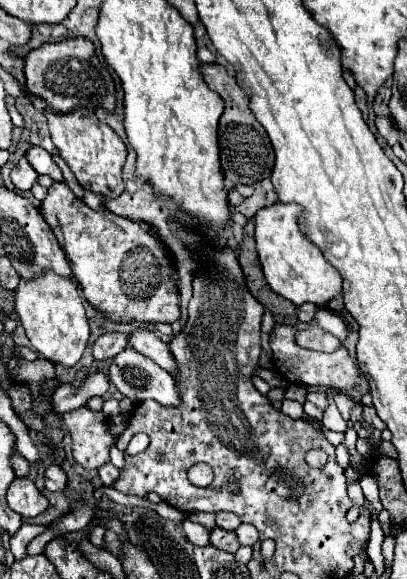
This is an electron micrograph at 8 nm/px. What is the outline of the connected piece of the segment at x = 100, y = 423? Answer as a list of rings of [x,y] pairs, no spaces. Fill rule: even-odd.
[[[82,406],[64,414],[64,422],[72,434],[72,454],[84,468],[100,468],[110,462],[110,448],[116,444],[116,436],[108,428],[108,418],[102,412],[92,412]]]

